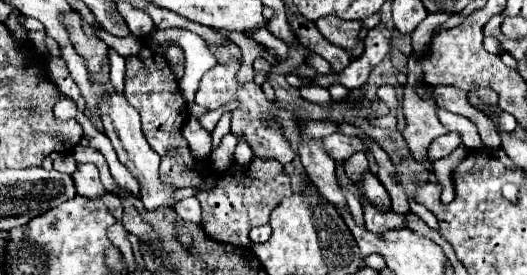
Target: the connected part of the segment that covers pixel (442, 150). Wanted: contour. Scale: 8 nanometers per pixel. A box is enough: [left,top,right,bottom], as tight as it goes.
[428,132,462,162]

